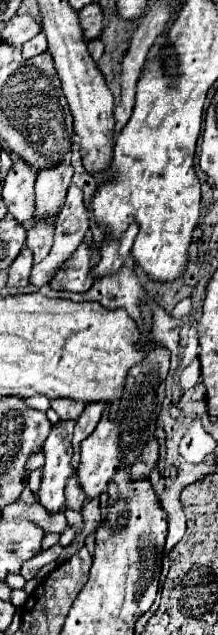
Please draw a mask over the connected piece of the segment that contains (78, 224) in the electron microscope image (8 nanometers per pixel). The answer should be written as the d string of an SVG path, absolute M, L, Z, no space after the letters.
M70 185L66 203L58 213L56 219L56 231L54 231L54 245L48 257L32 267L30 283L36 287L48 285L50 279L56 275L56 269L76 251L76 247L82 243L84 233L88 231L90 221L88 221L88 211L84 207L82 191L76 185Z

